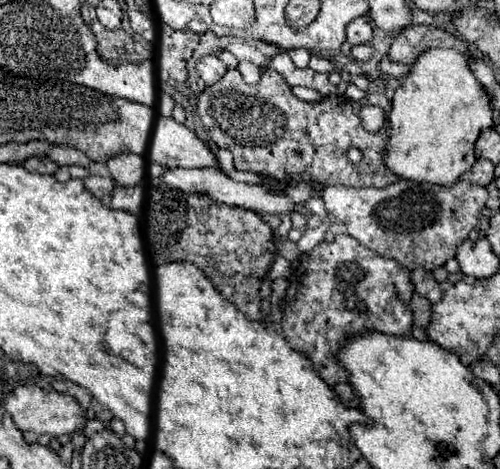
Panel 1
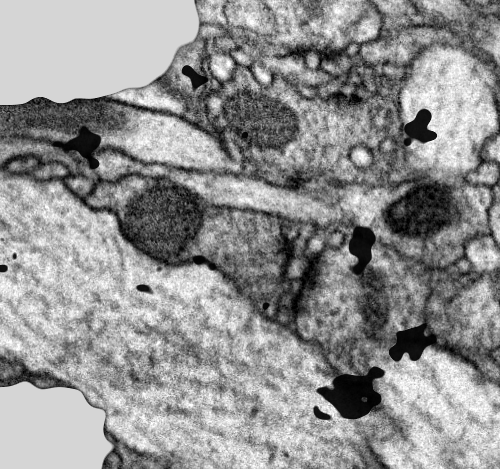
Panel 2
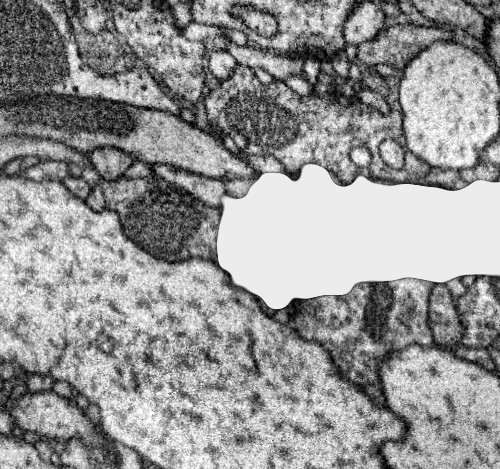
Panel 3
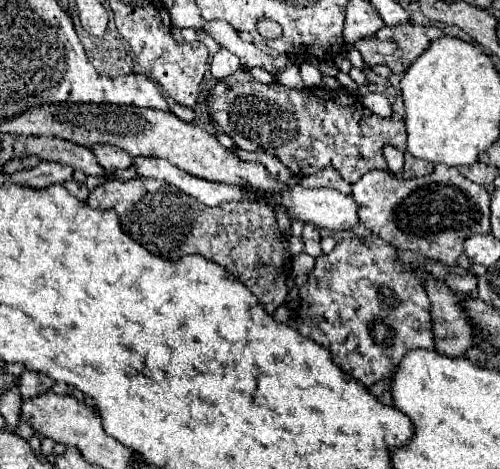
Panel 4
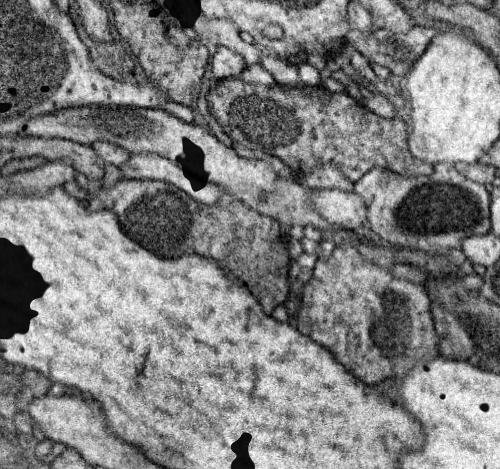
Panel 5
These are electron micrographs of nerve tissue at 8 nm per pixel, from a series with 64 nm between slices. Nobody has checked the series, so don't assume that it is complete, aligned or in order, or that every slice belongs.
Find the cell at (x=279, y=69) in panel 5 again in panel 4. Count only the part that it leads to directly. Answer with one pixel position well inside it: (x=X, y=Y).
(x=290, y=75)

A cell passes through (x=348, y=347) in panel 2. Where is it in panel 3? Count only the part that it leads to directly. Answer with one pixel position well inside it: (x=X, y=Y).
(x=365, y=301)

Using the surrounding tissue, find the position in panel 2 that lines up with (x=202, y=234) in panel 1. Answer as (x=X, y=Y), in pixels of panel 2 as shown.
(x=217, y=235)

